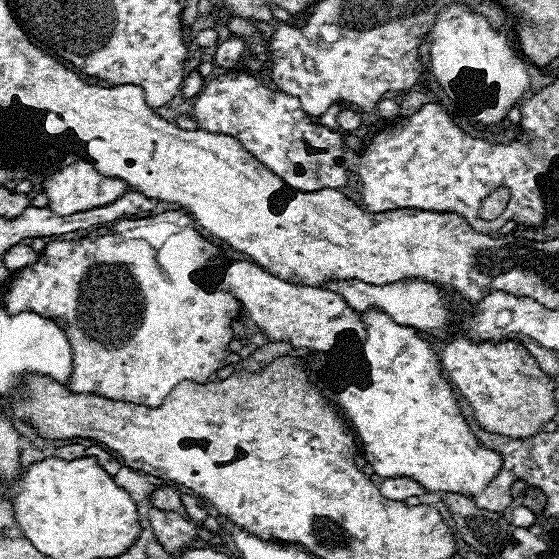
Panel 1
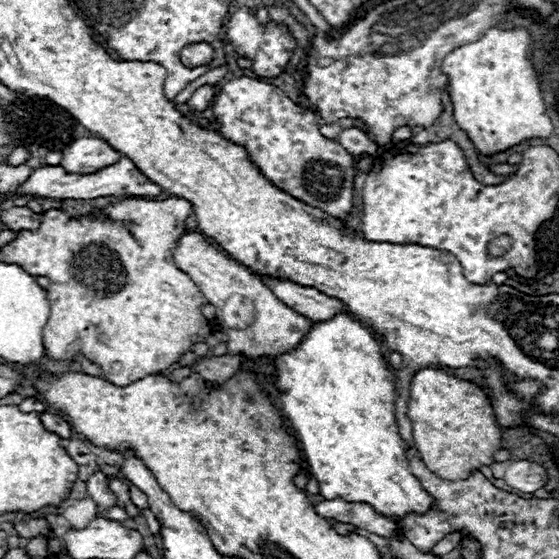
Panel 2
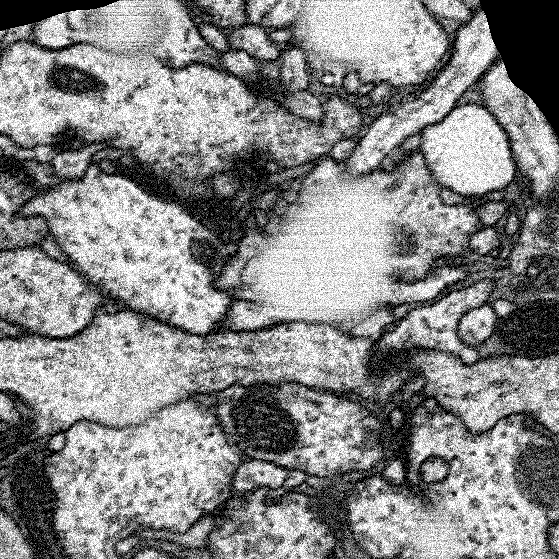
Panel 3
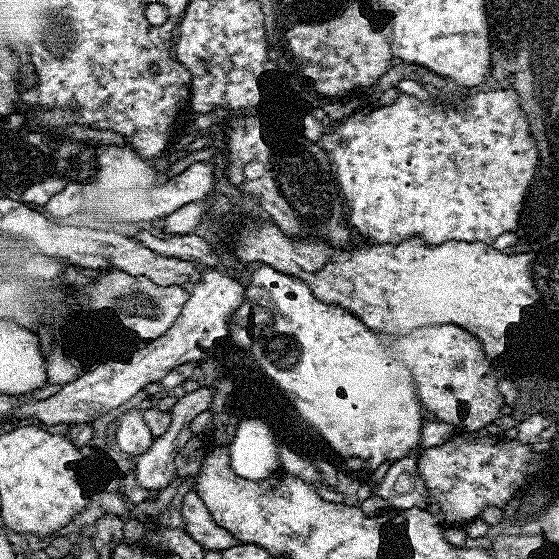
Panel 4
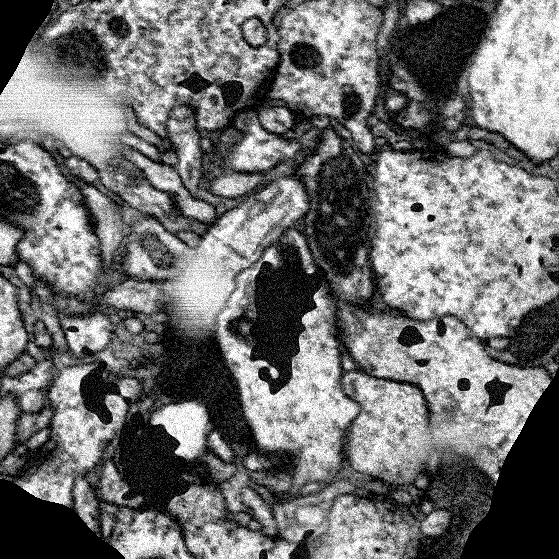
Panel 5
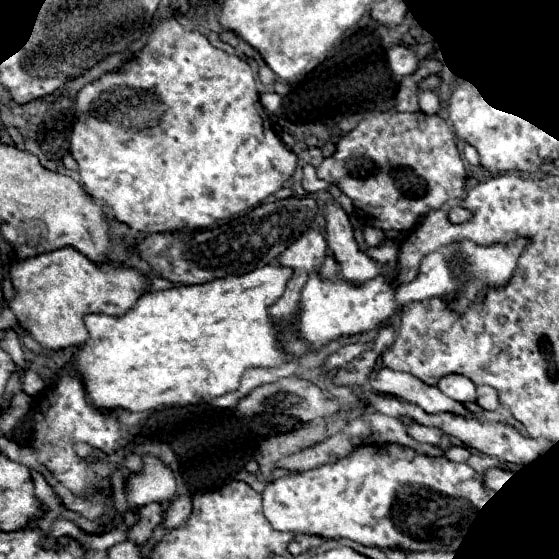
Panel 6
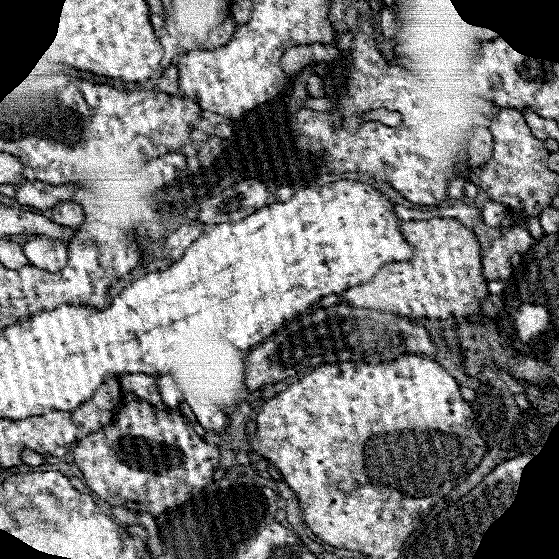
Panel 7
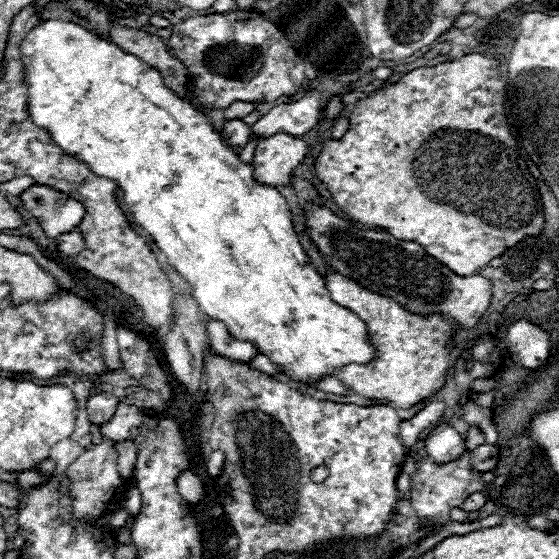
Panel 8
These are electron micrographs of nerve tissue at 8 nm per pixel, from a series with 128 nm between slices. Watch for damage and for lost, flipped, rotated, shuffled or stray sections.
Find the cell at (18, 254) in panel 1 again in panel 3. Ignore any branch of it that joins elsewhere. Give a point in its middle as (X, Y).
(481, 242)

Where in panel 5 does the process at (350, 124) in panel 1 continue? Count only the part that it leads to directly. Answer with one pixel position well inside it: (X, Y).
(328, 67)

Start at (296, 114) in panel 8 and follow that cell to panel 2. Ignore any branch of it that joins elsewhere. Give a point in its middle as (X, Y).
(124, 178)

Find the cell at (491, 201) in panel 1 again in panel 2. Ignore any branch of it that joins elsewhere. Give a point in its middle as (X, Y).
(499, 247)

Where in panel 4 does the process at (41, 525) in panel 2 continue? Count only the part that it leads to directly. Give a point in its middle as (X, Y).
(60, 547)

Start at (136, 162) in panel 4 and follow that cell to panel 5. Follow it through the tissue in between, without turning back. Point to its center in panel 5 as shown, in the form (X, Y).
(182, 127)

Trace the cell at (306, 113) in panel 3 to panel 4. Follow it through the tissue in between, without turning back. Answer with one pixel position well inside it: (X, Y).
(133, 436)

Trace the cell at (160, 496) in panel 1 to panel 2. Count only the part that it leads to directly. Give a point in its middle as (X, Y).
(117, 487)

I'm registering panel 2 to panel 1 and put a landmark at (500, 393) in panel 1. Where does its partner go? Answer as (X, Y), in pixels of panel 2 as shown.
(457, 440)

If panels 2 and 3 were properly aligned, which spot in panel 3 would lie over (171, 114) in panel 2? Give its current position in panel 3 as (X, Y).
(426, 403)

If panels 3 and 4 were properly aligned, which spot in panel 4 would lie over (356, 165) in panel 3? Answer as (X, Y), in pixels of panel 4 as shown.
(121, 385)

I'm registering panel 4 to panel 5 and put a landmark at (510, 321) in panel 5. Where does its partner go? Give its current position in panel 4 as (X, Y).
(507, 222)

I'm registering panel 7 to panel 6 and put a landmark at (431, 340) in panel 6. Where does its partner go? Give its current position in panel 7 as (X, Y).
(79, 297)

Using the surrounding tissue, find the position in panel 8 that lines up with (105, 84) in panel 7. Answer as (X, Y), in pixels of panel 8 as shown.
(39, 381)

